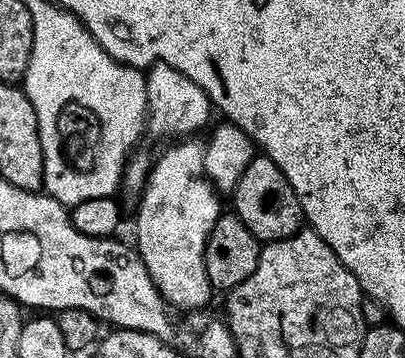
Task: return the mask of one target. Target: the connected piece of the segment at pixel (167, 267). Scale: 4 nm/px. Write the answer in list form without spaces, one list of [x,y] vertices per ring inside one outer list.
[[[184,137],[172,141],[159,154],[159,159],[150,163],[143,191],[138,195],[139,211],[135,214],[135,242],[141,260],[159,289],[159,295],[167,301],[168,307],[176,311],[199,312],[213,295],[213,287],[209,280],[209,272],[205,272],[205,244],[209,240],[209,232],[213,232],[213,224],[217,224],[221,213],[219,207],[220,191],[211,184],[205,172],[206,145],[198,142],[198,137]]]

